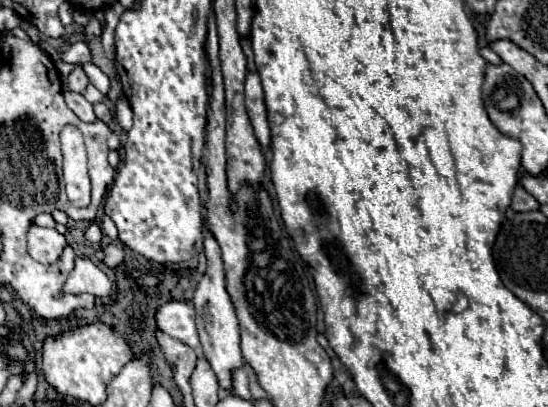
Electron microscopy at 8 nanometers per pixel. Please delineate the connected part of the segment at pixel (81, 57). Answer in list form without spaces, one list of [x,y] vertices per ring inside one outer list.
[[[77,41],[69,47],[69,51],[61,53],[61,59],[67,63],[87,63],[91,61],[91,53],[85,41]]]

